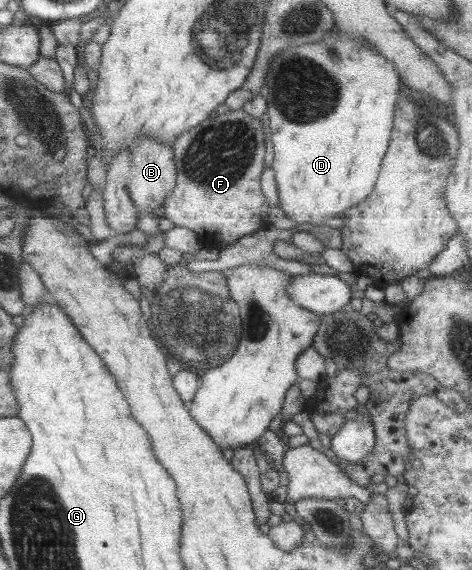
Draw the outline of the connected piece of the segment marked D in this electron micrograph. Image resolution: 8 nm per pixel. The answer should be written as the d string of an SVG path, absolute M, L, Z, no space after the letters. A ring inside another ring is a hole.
M335 29L329 30L320 41L288 47L271 59L264 85L269 92L266 113L269 119L268 127L271 133L272 149L274 150L271 168L277 188L278 207L283 211L285 218L287 217L295 222L295 226L301 225L301 223L324 225L327 219L340 217L346 209L363 201L373 191L380 170L380 163L388 146L391 119L393 119L395 104L397 103L399 84L397 72L390 61L381 57L378 51L375 51L368 43L364 43L362 39L339 35Z

